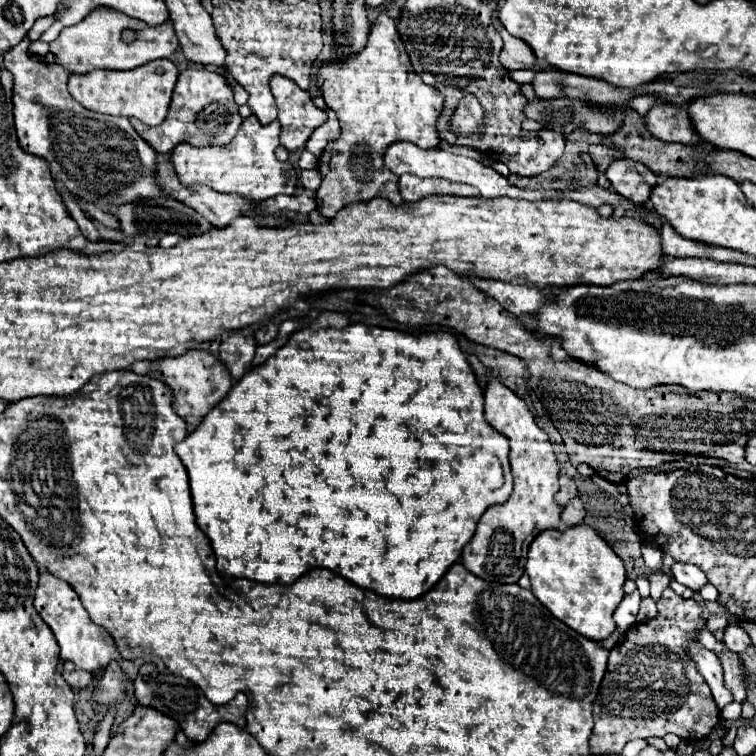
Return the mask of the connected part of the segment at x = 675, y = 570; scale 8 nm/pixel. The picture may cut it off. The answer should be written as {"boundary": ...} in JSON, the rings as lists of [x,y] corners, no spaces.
{"boundary":[[[676,562],[672,566],[672,576],[674,580],[678,580],[680,584],[688,586],[690,590],[694,592],[700,592],[706,584],[708,584],[708,578],[704,572],[700,572],[700,568],[692,566],[692,564],[682,564],[682,562]]]}

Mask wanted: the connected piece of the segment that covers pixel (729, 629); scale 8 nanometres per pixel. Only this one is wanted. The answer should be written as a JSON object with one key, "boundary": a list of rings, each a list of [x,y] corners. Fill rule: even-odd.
{"boundary":[[[728,624],[724,628],[724,638],[722,638],[724,646],[732,652],[742,652],[748,644],[750,644],[750,636],[744,632],[744,628],[740,628],[738,624]]]}

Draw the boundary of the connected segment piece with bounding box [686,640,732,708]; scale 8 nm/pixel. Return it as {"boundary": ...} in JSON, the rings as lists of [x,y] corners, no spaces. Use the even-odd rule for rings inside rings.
{"boundary":[[[690,640],[688,642],[688,648],[686,648],[686,654],[690,656],[690,660],[696,664],[696,670],[704,676],[704,680],[708,682],[710,690],[712,690],[712,696],[718,704],[718,708],[726,706],[728,702],[732,702],[732,694],[726,690],[724,686],[724,678],[722,678],[722,664],[718,660],[718,656],[704,648],[698,640]]]}

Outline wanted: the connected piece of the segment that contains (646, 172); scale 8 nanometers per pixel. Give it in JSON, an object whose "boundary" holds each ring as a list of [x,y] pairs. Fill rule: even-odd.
{"boundary":[[[628,158],[614,160],[606,170],[606,178],[620,196],[636,204],[644,204],[650,196],[650,190],[658,184],[656,174],[648,166]]]}

